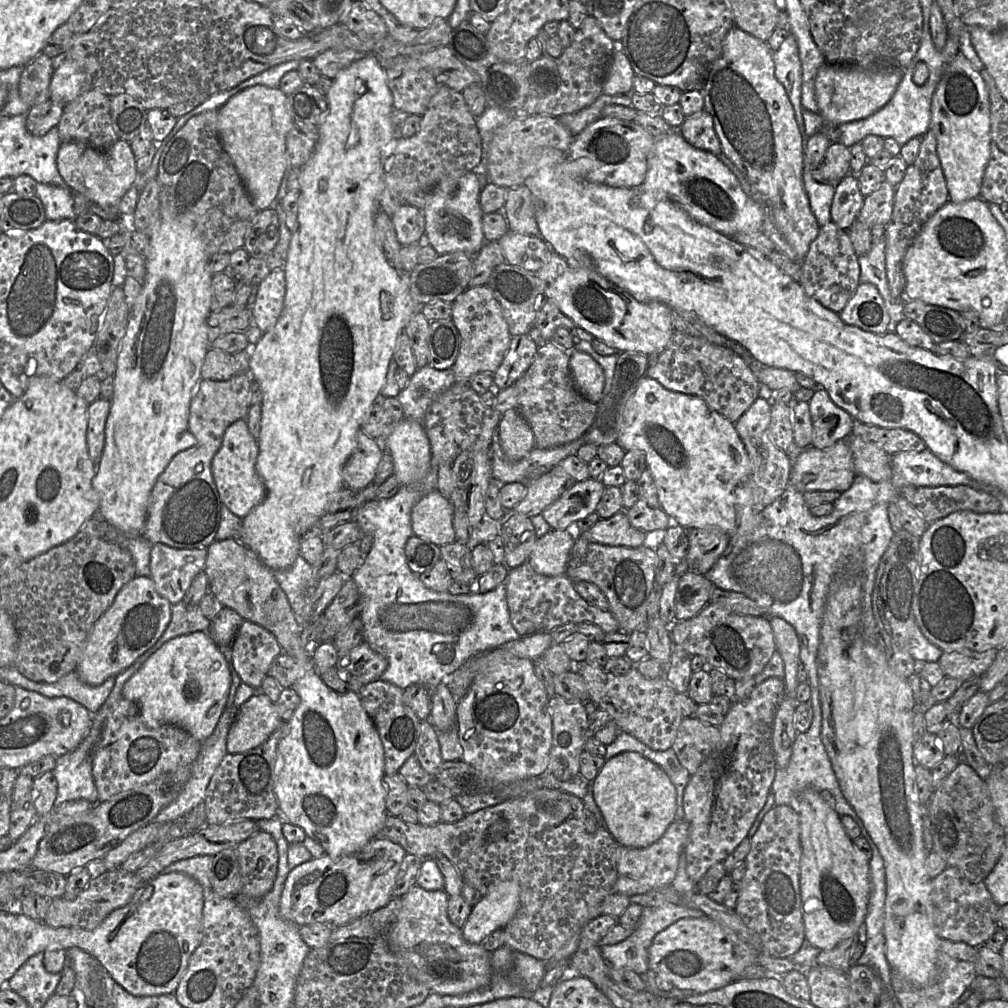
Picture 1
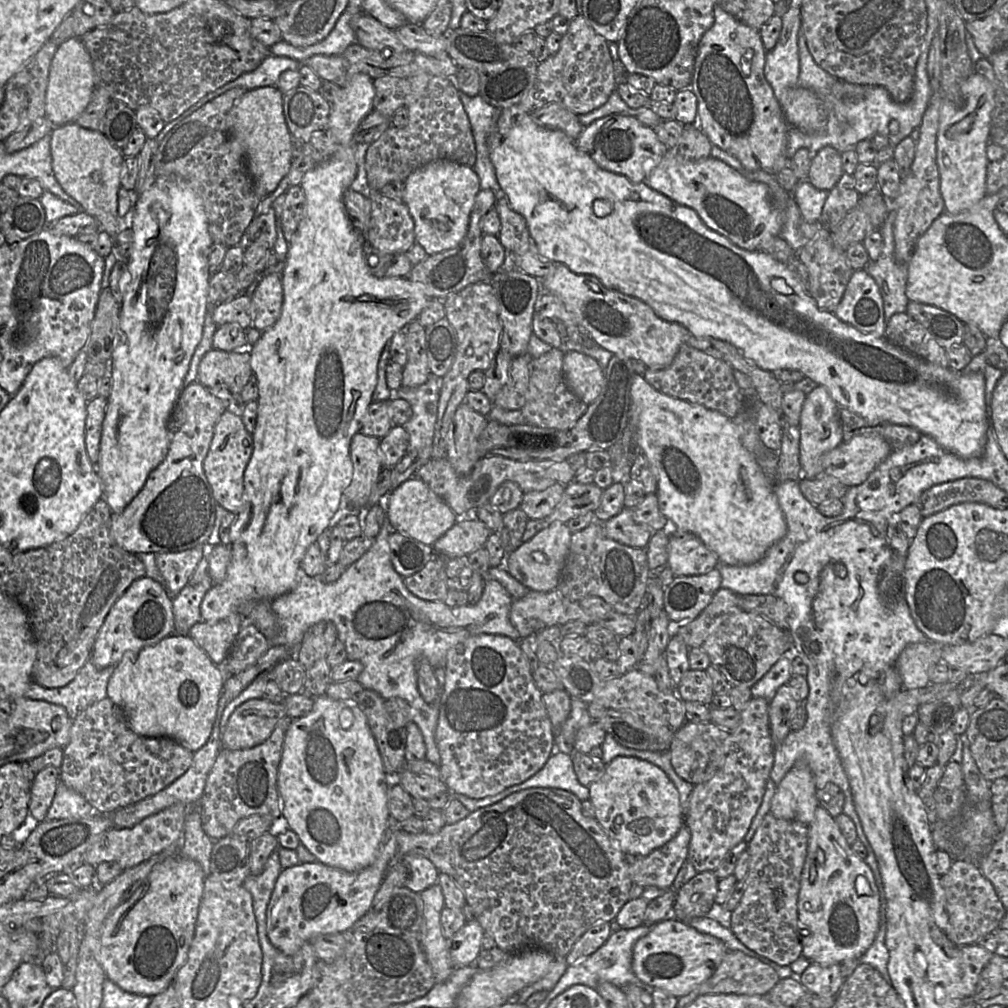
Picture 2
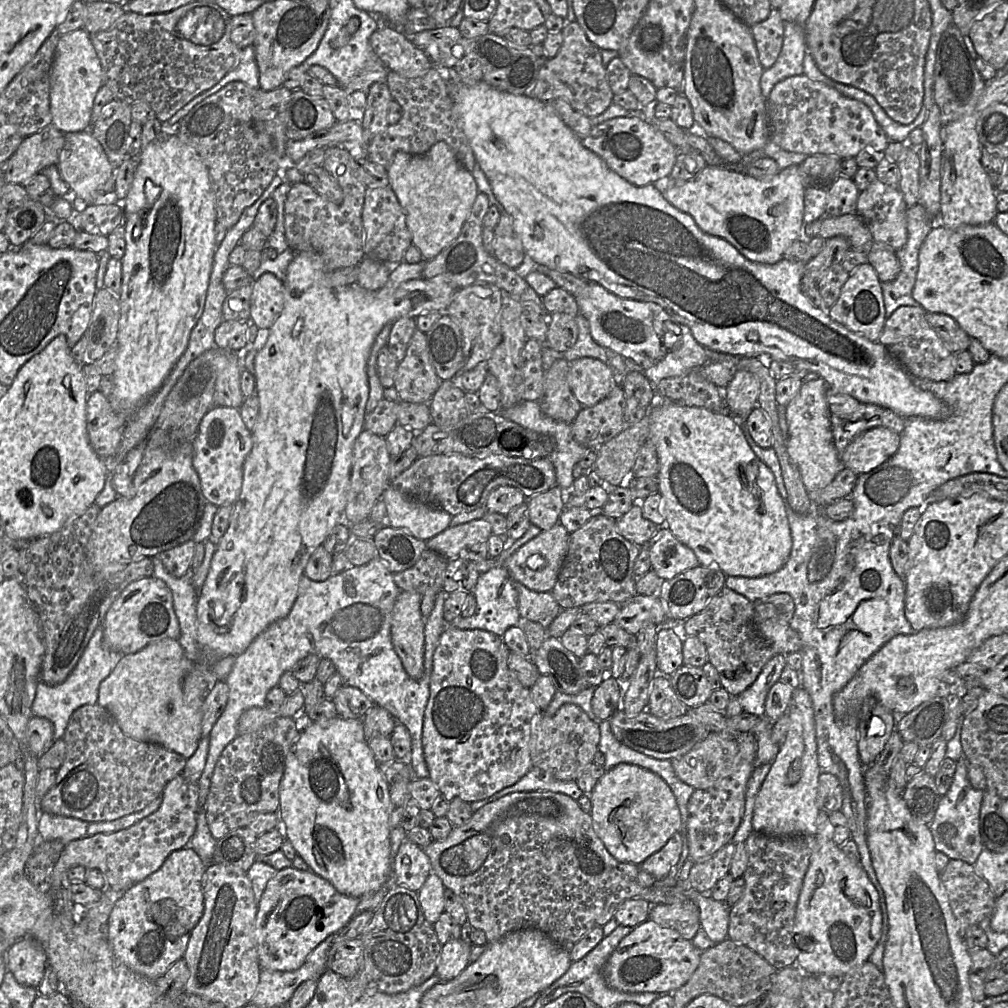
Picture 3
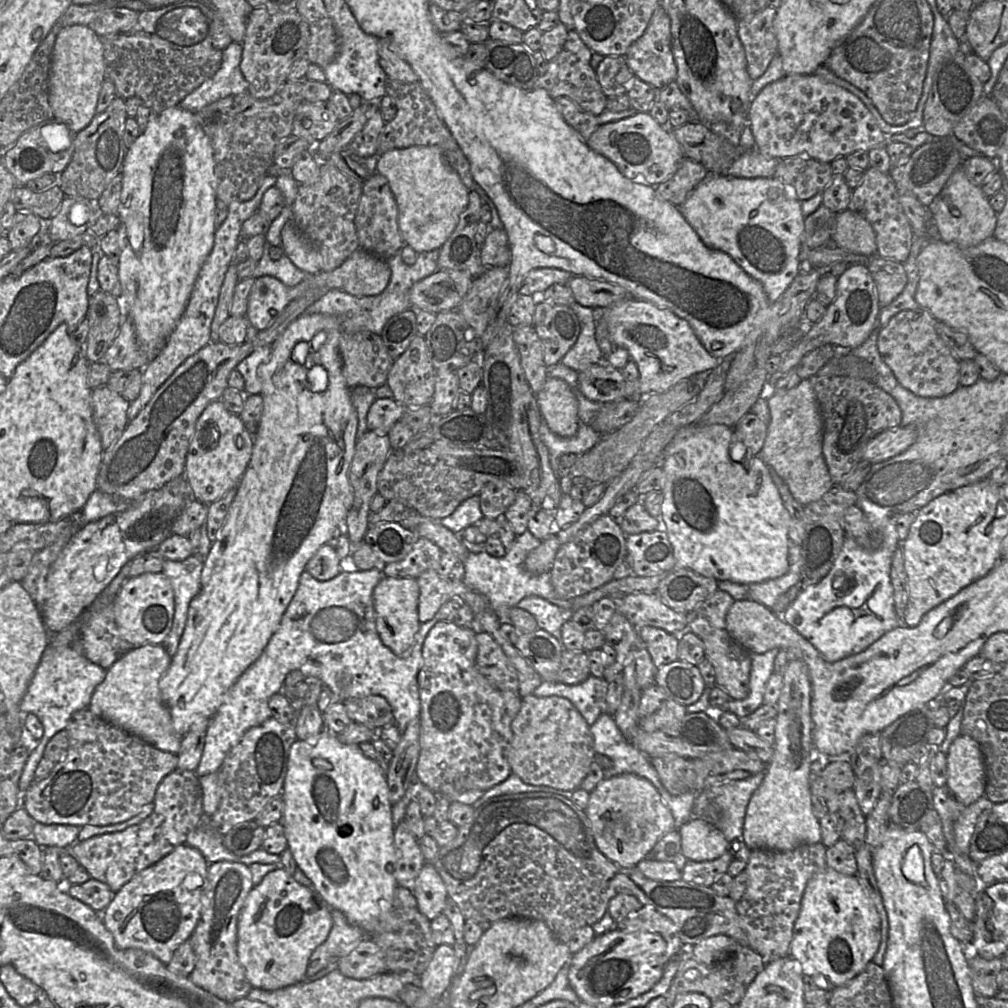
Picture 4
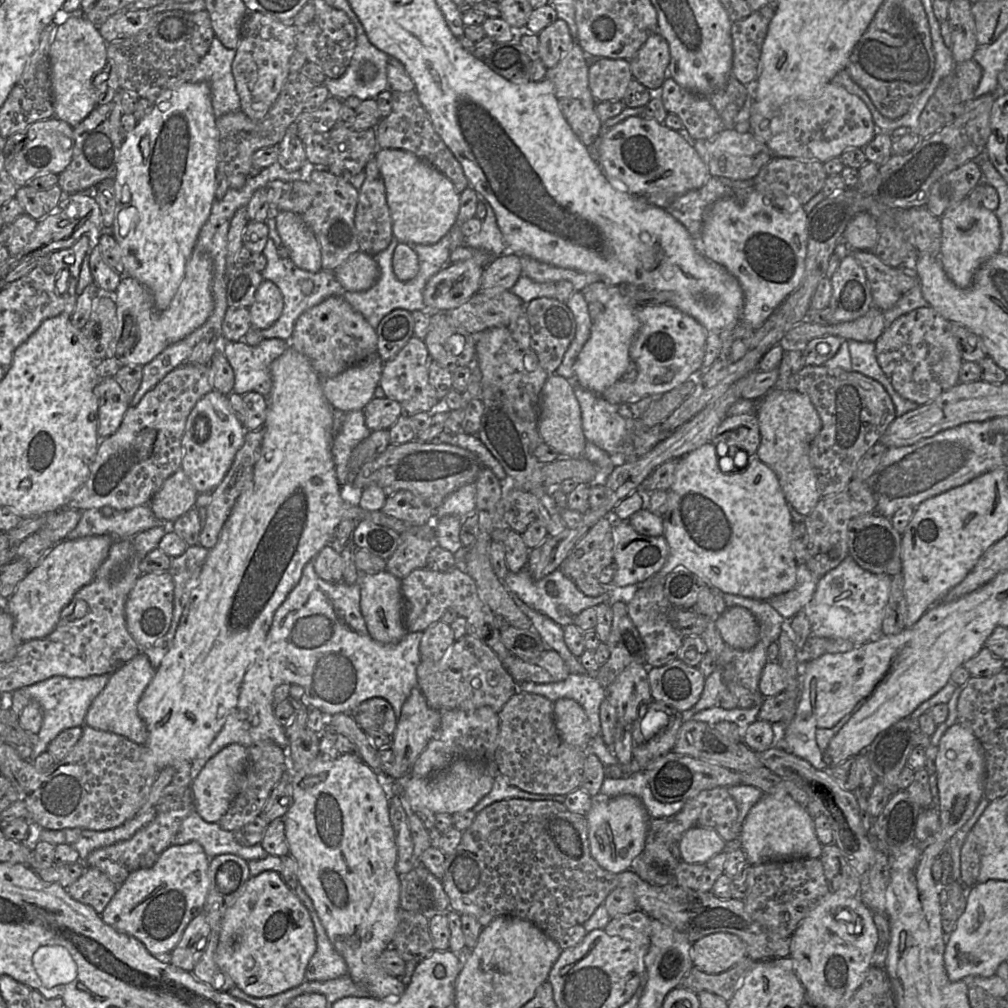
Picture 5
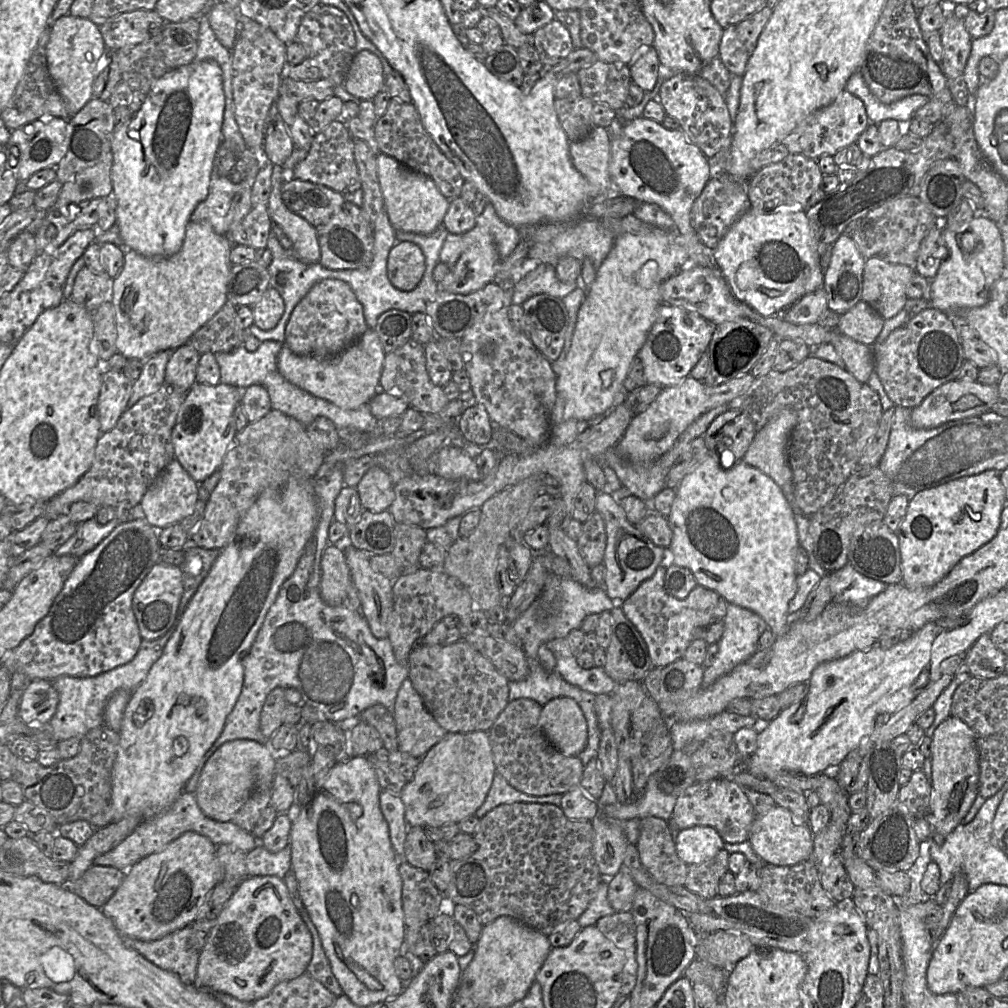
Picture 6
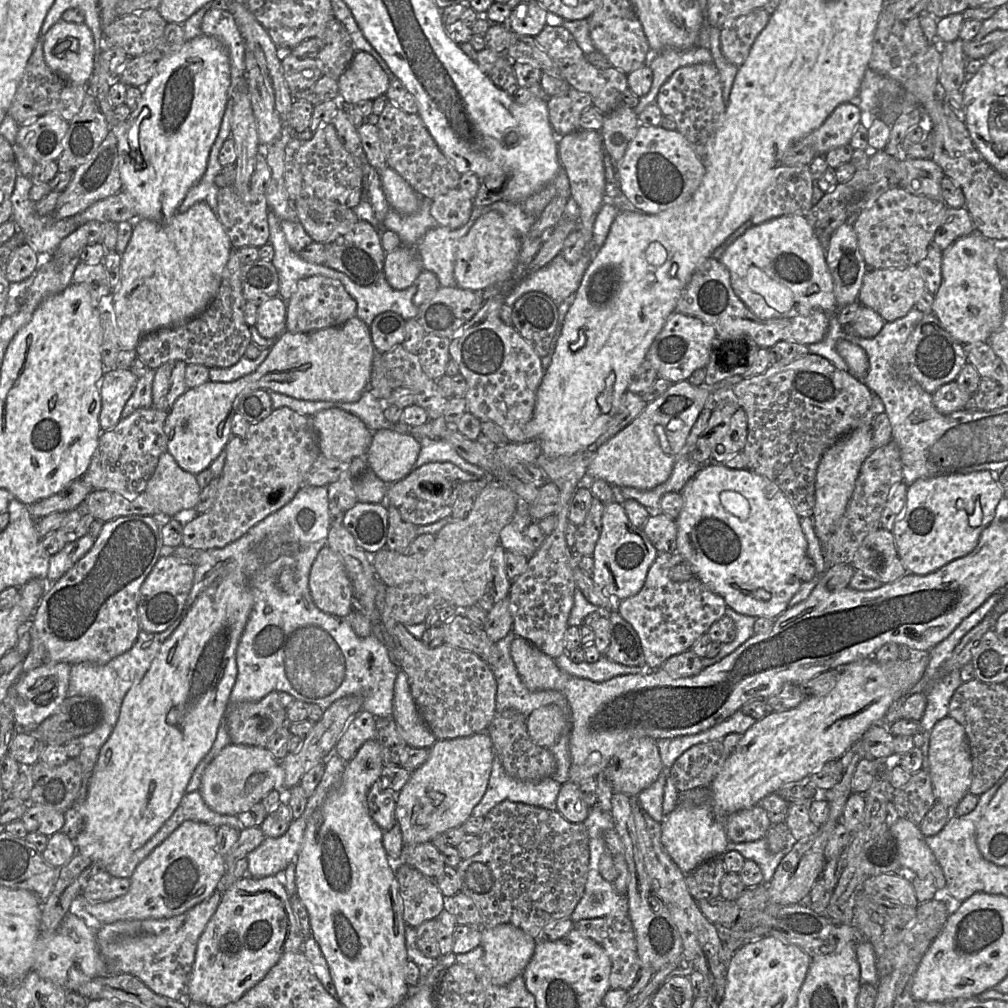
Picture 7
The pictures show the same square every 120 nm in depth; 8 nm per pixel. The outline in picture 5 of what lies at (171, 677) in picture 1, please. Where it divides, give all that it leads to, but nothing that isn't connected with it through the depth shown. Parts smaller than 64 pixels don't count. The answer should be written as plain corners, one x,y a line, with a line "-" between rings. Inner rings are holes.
139,652
129,662
110,675
105,688
92,701
85,718
85,724
102,731
115,733
139,744
145,745
148,731
145,722
139,716
137,706
156,669
147,655

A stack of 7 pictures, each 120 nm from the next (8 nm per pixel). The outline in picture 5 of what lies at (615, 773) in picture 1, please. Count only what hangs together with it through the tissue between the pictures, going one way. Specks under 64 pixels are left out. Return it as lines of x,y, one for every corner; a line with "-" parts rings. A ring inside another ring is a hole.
601,793
593,797
593,804
586,815
592,857
605,870
621,873
630,869
646,845
650,817
641,801
632,795
613,798

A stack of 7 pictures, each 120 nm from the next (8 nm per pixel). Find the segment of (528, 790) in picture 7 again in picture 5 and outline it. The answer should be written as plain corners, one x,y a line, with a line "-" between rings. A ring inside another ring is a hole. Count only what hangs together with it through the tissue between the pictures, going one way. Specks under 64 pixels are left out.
497,774
494,778
491,791
483,797
473,808
477,814
487,806
506,799
551,800
564,803
566,796
557,794
533,794
511,785
504,775

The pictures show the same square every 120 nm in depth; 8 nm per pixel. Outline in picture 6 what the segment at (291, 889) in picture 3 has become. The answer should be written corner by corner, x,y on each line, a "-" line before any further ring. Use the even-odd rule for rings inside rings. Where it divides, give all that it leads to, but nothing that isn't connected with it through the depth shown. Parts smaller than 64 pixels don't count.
270,875
247,876
208,933
194,985
253,1002
267,996
279,983
307,972
312,951
311,933
291,901
284,880

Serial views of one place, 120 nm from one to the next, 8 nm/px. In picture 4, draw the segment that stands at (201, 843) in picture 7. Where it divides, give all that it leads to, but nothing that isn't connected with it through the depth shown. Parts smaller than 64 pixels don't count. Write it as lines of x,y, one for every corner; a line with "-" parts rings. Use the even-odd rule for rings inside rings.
184,843
125,883
114,893
103,914
116,947
141,949
168,966
176,949
192,936
201,917
208,867
202,853

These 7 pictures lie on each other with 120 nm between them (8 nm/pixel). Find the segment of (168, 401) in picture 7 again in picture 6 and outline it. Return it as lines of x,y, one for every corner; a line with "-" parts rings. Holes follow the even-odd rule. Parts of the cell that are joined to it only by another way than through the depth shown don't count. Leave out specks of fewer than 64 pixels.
190,344
175,349
165,370
165,383
187,392
196,382
196,370
201,354

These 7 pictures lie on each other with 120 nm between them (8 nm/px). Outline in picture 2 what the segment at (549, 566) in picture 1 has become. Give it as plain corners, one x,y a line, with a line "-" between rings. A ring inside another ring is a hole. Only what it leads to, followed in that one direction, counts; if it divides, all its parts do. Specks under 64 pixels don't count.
562,522
546,525
533,538
522,543
506,555
502,566
509,574
529,590
550,592
559,583
559,578
569,552
571,531

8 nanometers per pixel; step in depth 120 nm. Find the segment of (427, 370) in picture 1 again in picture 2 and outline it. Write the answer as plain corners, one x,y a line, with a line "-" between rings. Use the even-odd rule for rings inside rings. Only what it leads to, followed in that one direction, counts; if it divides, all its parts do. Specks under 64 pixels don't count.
430,374
428,380
414,388
400,387
395,397
405,399
412,408
411,419
402,425
409,434
408,450
417,452
422,465
433,459
438,403
443,377

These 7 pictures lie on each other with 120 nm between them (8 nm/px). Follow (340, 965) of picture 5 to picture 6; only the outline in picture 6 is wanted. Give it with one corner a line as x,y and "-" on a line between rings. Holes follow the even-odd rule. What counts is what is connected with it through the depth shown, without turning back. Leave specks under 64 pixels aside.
305,907
299,911
305,925
311,933
313,940
312,957
307,967
307,973
323,984
336,997
343,993
343,990
332,972
330,962
325,954
321,938
317,928
310,919

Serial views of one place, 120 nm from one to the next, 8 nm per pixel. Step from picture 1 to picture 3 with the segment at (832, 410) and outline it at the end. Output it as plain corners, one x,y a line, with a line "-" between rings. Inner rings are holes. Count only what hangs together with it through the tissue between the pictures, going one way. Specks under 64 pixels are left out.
821,377
805,382
797,396
785,407
788,423
787,451
799,469
808,493
825,488
843,468
833,441
827,390
828,384

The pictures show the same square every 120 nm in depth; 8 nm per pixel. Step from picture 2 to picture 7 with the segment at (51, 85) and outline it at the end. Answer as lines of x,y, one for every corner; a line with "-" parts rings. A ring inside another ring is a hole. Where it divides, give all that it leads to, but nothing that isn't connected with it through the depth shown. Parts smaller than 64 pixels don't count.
60,19
46,33
43,54
49,68
72,85
88,84
94,69
95,41
90,28
84,24

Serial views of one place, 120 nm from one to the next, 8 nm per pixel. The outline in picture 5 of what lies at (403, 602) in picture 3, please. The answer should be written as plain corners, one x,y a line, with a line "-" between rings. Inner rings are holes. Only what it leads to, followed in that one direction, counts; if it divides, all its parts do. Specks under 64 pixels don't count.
388,571
359,575
360,609
371,637
381,644
395,644
408,632
404,624
401,580

